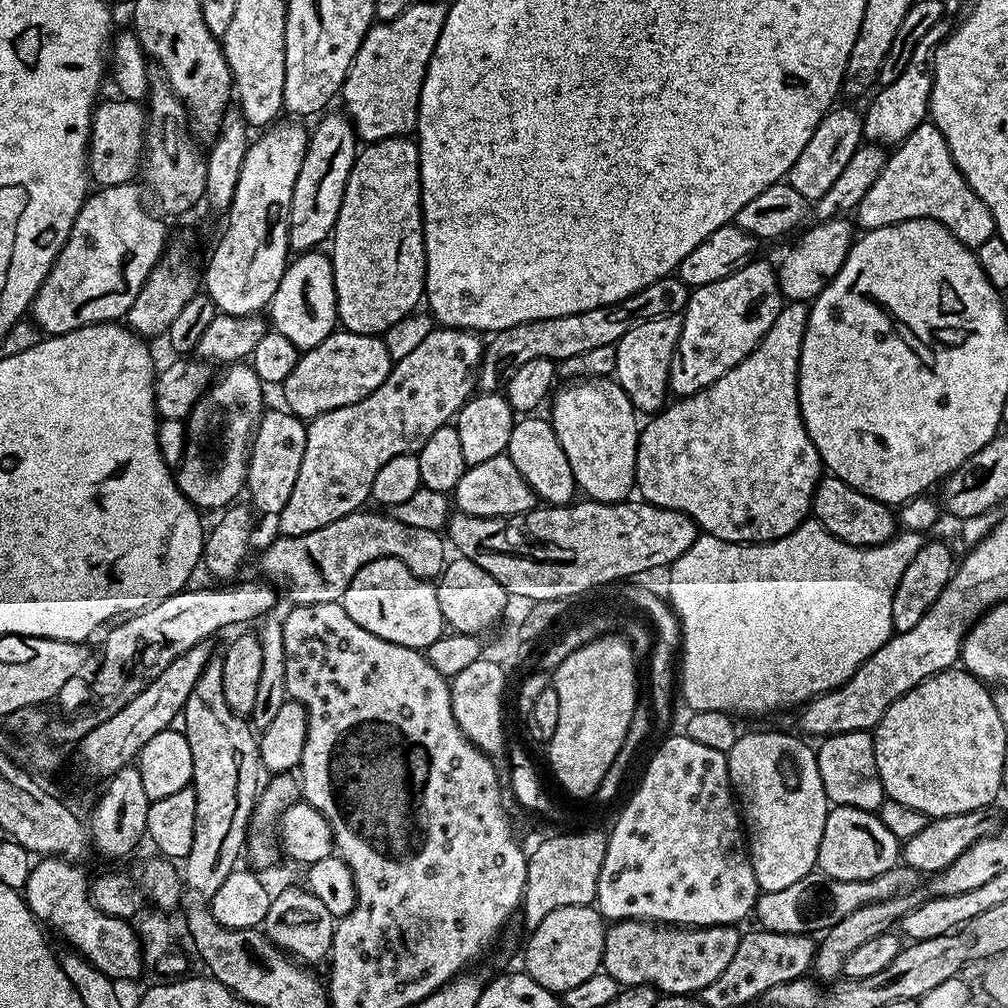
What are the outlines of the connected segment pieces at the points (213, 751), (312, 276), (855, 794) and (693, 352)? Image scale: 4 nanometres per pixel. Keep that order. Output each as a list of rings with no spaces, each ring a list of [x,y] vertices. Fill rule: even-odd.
[[[213,658],[206,670],[202,670],[202,678],[194,682],[194,690],[190,690],[190,698],[186,698],[182,724],[183,720],[182,731],[190,742],[190,758],[194,758],[190,787],[196,791],[196,805],[194,838],[190,854],[182,864],[182,880],[188,890],[197,891],[210,898],[218,894],[222,882],[226,882],[226,878],[230,878],[237,871],[236,863],[242,860],[242,853],[246,848],[248,823],[252,821],[252,810],[256,806],[258,789],[262,784],[258,736],[245,717],[237,715],[230,710],[230,706],[226,706],[226,694],[222,694],[222,659]]]
[[[301,252],[289,259],[282,282],[278,282],[278,290],[274,290],[272,303],[266,309],[275,332],[282,334],[282,338],[286,338],[301,352],[309,352],[338,328],[332,262],[325,253],[323,256],[320,252]]]
[[[871,731],[847,732],[825,736],[816,748],[818,774],[822,774],[822,786],[829,801],[836,806],[850,806],[858,810],[876,812],[886,798],[882,778],[878,774],[874,754],[874,736]]]
[[[753,259],[742,266],[742,270],[730,274],[730,278],[710,282],[689,295],[688,305],[682,313],[680,341],[676,347],[678,358],[672,362],[670,388],[677,397],[693,396],[722,378],[726,370],[754,351],[766,330],[774,326],[774,318],[778,318],[786,297],[780,292],[777,269],[760,259]]]

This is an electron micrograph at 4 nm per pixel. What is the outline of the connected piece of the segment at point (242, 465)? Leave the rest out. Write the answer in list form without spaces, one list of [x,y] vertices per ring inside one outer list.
[[[237,362],[227,369],[224,377],[217,379],[202,395],[186,418],[187,448],[178,467],[175,469],[176,484],[184,497],[197,509],[216,508],[223,510],[233,503],[236,495],[243,493],[248,478],[248,454],[252,434],[266,411],[264,405],[265,385],[261,384],[258,374],[247,363]]]

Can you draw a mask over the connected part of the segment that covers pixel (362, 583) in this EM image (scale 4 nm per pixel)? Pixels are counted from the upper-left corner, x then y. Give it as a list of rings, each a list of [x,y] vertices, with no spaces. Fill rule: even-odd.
[[[378,558],[362,566],[362,570],[354,574],[342,603],[346,614],[350,614],[362,630],[370,630],[370,634],[378,634],[378,638],[398,646],[427,650],[446,632],[435,583],[410,574],[410,570],[394,558]]]

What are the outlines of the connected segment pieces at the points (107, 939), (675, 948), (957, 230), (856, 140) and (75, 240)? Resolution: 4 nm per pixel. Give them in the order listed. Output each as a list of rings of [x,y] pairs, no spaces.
[[[59,858],[41,859],[24,884],[22,895],[37,921],[44,926],[49,924],[68,943],[67,947],[93,968],[106,973],[116,982],[139,976],[144,964],[137,929],[129,921],[107,916],[92,905],[90,880],[84,877],[80,866]]]
[[[649,920],[615,921],[605,929],[601,965],[623,987],[653,985],[667,995],[696,994],[726,970],[741,935],[735,925],[680,927]]]
[[[931,122],[920,124],[905,140],[891,149],[885,159],[882,174],[874,178],[874,186],[866,190],[866,198],[862,198],[854,210],[855,223],[859,227],[861,224],[861,229],[864,230],[918,218],[946,226],[946,230],[950,230],[958,242],[973,250],[982,246],[986,238],[996,235],[994,214],[990,214],[986,202],[974,194],[958,170],[950,154],[950,146],[946,138],[942,138],[942,130],[938,130],[938,126]]]
[[[833,107],[822,118],[822,122],[818,122],[814,134],[810,134],[810,142],[806,142],[806,150],[798,154],[794,166],[787,174],[787,184],[794,190],[798,190],[798,194],[802,194],[802,198],[806,201],[814,202],[822,198],[822,194],[826,194],[826,190],[834,186],[838,174],[846,170],[846,162],[850,162],[850,158],[854,158],[856,151],[862,147],[863,115],[859,111],[856,113],[852,108],[840,107]]]
[[[129,182],[109,188],[97,187],[85,199],[84,205],[78,210],[78,218],[74,218],[74,226],[62,250],[56,255],[51,270],[32,300],[30,320],[41,333],[61,336],[70,330],[91,324],[120,322],[127,317],[130,306],[134,306],[134,298],[138,298],[138,290],[142,290],[146,278],[163,256],[166,247],[164,224],[159,220],[161,217],[151,216],[144,209],[140,192],[135,186],[135,183]]]

